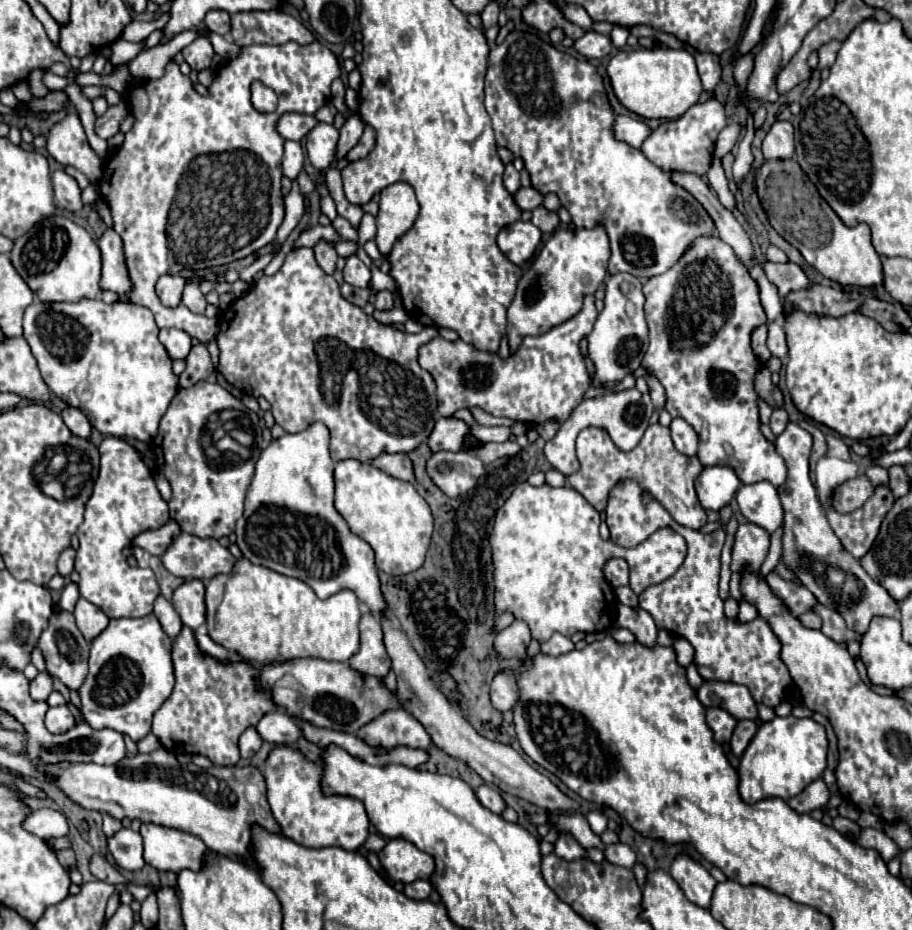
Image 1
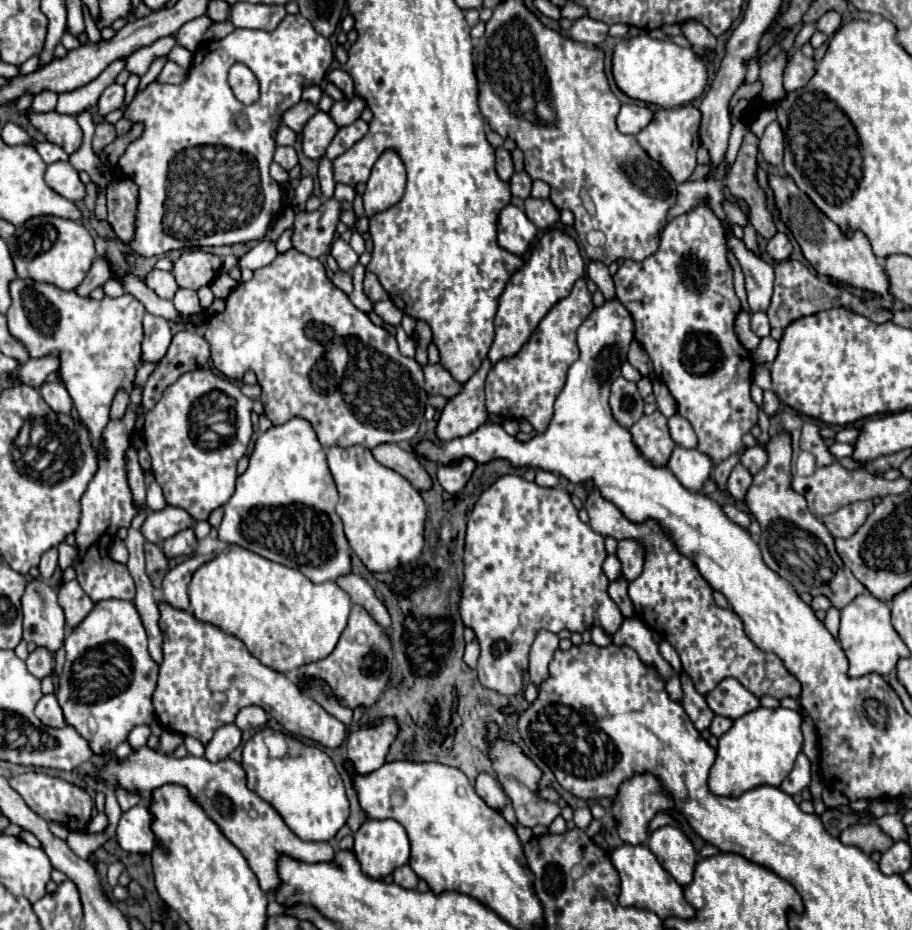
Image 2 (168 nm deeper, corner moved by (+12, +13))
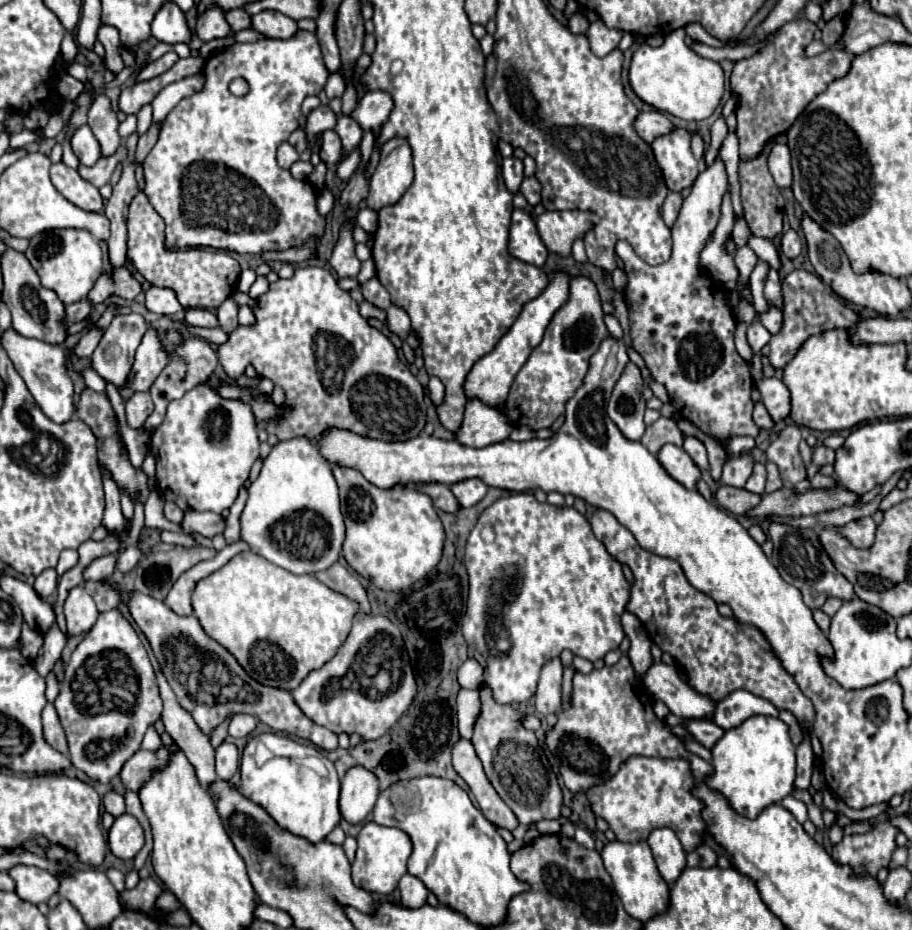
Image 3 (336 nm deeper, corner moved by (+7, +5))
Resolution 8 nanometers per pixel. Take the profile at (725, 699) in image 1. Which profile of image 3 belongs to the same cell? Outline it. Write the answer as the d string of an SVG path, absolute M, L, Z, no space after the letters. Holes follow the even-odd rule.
M736 690L716 704L714 724L718 724L724 730L730 730L740 726L746 718L758 714L778 718L778 708L760 696L754 696L746 690Z

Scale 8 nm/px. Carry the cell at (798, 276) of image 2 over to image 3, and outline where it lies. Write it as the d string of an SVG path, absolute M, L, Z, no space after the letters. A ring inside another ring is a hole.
M794 270L792 274L788 274L786 280L782 282L782 292L784 292L784 326L770 340L768 362L772 364L772 368L784 368L810 336L834 328L850 328L860 320L860 316L854 310L838 302L838 296L826 292L822 280L816 274L810 274L806 270Z

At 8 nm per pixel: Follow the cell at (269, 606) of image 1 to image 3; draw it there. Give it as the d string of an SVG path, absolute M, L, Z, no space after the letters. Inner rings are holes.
M256 552L236 554L220 570L200 580L192 596L192 608L204 632L218 644L222 644L248 672L250 678L282 690L298 688L298 684L302 684L302 680L312 670L334 658L334 654L350 634L352 618L358 612L358 604L348 596L330 590L314 576L298 576L276 564L270 564Z

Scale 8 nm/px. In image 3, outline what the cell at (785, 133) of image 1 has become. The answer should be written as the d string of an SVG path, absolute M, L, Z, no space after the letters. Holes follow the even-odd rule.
M774 144L772 152L768 156L768 168L774 176L774 182L778 188L790 188L792 186L792 166L790 166L790 150L786 144Z

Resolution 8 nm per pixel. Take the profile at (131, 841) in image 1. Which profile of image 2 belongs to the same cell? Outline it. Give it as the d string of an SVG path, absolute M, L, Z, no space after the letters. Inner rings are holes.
M99 812L99 814L95 814L95 816L89 820L87 830L89 830L91 834L97 834L97 832L103 832L107 826L109 826L109 818L107 818L103 812Z

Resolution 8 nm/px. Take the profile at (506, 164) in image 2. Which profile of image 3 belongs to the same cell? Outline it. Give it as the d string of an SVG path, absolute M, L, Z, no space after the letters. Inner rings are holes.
M506 158L504 164L502 164L502 176L506 180L506 186L510 192L518 192L522 180L524 180L524 166L522 166L522 160L518 158Z

